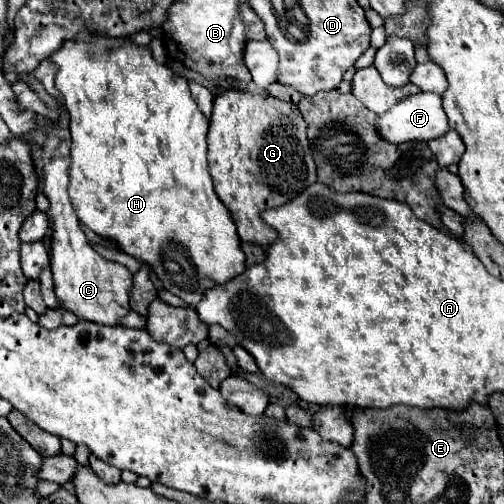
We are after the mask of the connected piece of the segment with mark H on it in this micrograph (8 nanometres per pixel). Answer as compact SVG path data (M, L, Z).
M84 33L76 37L76 41L68 41L68 45L62 45L60 51L50 55L50 61L58 65L56 73L56 89L66 101L66 109L70 113L70 133L72 133L72 167L70 167L70 199L76 209L78 219L92 229L98 237L110 239L118 245L120 251L132 255L138 261L144 261L152 267L152 271L162 281L164 289L172 295L186 301L190 307L196 307L198 301L204 297L202 291L210 289L212 285L226 285L232 277L240 275L244 265L244 253L240 247L240 237L236 233L234 221L228 213L228 209L222 205L218 195L214 193L212 177L208 173L208 161L206 161L206 133L208 133L208 119L200 113L196 101L190 95L188 83L184 79L174 79L174 71L168 65L160 65L152 59L152 53L148 47L138 47L126 39L112 39L112 37L96 37L92 33Z

